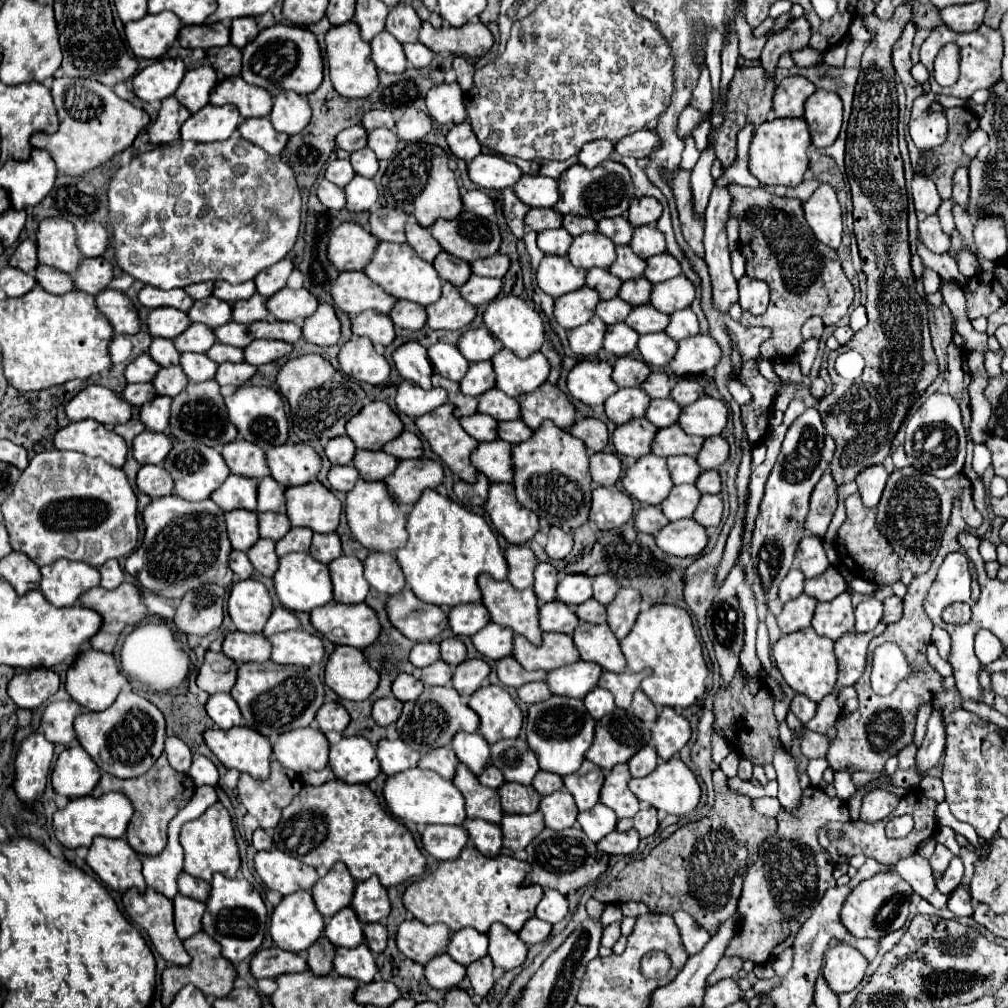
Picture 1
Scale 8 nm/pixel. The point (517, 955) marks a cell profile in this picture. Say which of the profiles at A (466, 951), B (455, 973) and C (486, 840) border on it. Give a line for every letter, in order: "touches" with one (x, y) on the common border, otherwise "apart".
A: touches (487, 943)
B: apart
C: apart

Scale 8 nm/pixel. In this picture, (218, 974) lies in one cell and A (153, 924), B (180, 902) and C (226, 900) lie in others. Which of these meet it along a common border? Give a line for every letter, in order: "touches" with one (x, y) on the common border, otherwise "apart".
A: touches (188, 955)
B: touches (192, 935)
C: touches (219, 946)

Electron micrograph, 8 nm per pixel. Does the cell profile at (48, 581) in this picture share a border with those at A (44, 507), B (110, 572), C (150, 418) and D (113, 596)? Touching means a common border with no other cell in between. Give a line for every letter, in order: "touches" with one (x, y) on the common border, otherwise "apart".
A: touches (73, 560)
B: touches (100, 576)
C: apart
D: touches (86, 591)

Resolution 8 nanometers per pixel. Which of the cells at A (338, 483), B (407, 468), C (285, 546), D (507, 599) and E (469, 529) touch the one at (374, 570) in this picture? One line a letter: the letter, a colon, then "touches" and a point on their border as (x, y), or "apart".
A: apart
B: apart
C: apart
D: apart
E: touches (400, 569)

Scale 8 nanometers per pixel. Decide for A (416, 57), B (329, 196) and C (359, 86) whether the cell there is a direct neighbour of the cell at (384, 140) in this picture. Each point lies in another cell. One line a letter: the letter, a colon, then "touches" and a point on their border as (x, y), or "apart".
A: apart
B: apart
C: apart

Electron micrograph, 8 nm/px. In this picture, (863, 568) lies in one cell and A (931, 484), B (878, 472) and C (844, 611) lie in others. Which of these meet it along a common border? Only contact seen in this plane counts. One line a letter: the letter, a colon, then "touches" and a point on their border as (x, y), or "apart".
A: touches (885, 538)
B: touches (864, 504)
C: apart

